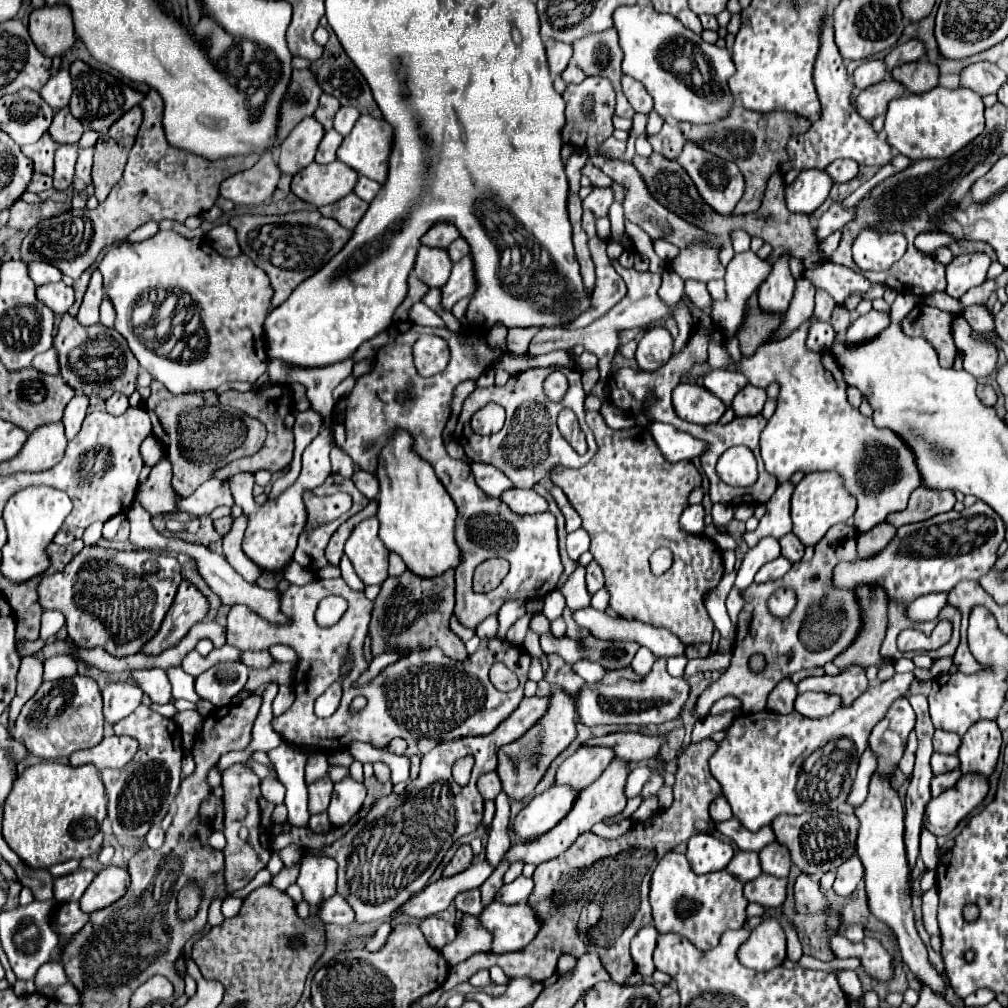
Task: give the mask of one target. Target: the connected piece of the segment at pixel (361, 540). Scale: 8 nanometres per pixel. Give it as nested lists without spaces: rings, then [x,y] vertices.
[[[377,516],[367,518],[353,528],[345,544],[345,554],[353,562],[357,576],[365,584],[383,584],[387,580],[389,552],[387,548],[383,548],[383,542],[379,540],[377,532]]]

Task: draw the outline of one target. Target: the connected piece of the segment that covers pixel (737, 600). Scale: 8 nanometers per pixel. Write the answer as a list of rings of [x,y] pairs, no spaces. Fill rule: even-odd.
[[[735,586],[731,588],[731,592],[729,592],[725,604],[727,604],[729,618],[731,618],[733,626],[735,626],[735,624],[737,624],[737,616],[739,616],[739,612],[741,612],[741,608],[743,608],[743,598],[741,598],[741,594],[739,594],[739,590],[737,590]]]

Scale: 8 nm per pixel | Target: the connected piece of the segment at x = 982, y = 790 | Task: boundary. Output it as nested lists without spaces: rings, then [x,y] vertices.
[[[963,774],[951,790],[945,790],[937,798],[931,798],[931,802],[927,804],[927,810],[925,810],[925,828],[935,836],[947,836],[973,808],[977,808],[983,802],[983,798],[987,796],[987,790],[989,790],[989,782],[985,776]]]

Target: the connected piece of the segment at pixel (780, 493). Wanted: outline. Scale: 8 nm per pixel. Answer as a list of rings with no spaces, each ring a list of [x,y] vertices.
[[[789,480],[777,486],[775,494],[765,504],[767,510],[765,510],[763,518],[759,520],[757,530],[745,534],[747,546],[755,546],[765,536],[783,538],[787,532],[791,532],[793,524],[791,524],[789,510],[791,510],[791,494],[793,494],[793,490],[795,490],[795,486]]]

